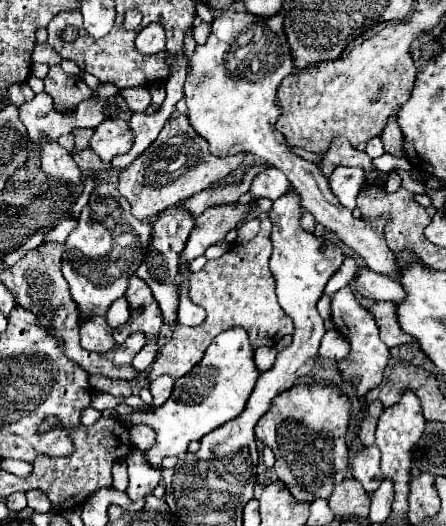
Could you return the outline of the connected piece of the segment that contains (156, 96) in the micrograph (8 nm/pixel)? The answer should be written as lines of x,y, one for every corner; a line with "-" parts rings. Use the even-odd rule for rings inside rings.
155,82
155,84
151,84
149,86
149,92
151,92
151,108
161,108
161,104
163,104
163,100
165,100
165,84
163,82

